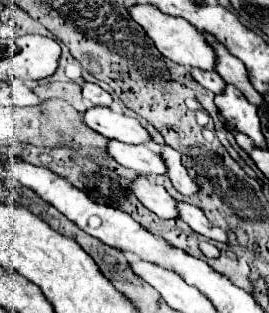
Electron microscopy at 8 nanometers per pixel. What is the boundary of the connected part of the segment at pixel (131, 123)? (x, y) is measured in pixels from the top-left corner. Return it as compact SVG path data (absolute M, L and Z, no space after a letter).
M91 108L83 114L83 120L99 134L125 144L151 142L151 134L139 124L139 120L125 114L117 114L111 108Z

